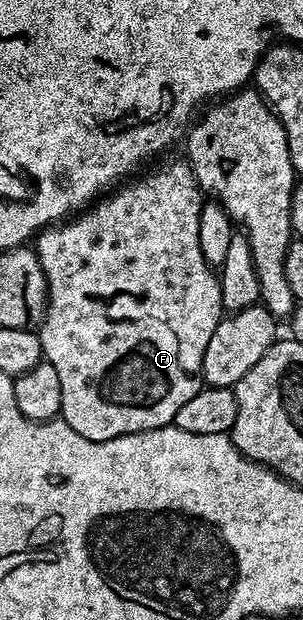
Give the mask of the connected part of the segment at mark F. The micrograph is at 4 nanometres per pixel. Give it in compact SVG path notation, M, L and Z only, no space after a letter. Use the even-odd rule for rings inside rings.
M183 159L171 161L153 170L144 181L134 181L127 183L132 185L124 184L100 196L78 215L62 223L48 225L33 241L33 248L47 280L47 313L37 332L45 360L57 367L57 379L61 379L61 419L73 427L77 435L85 435L85 439L94 441L126 437L128 433L144 433L172 424L177 411L181 411L181 407L185 407L185 403L189 403L189 399L199 393L205 347L209 347L209 339L213 339L213 331L225 313L216 270L206 261L201 251L198 232L205 197L195 182L190 165Z

